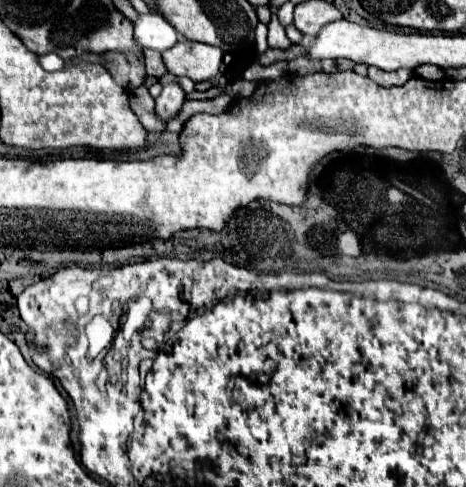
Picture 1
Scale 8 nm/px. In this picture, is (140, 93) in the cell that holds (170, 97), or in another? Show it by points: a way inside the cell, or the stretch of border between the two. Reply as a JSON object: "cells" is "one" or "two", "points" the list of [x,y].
{"cells":"two","points":[[154,98],[155,111],[157,112],[157,115],[163,121],[173,118]]}

